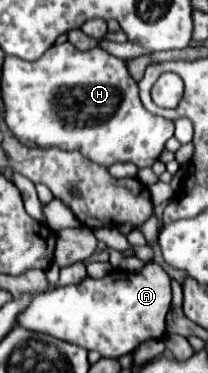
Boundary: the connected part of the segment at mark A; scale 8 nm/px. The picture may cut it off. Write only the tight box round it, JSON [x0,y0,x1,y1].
[18,263,172,357]

